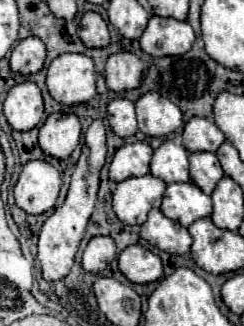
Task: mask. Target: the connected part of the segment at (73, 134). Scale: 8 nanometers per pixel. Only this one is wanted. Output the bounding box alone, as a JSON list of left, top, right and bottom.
[39,113,81,159]

